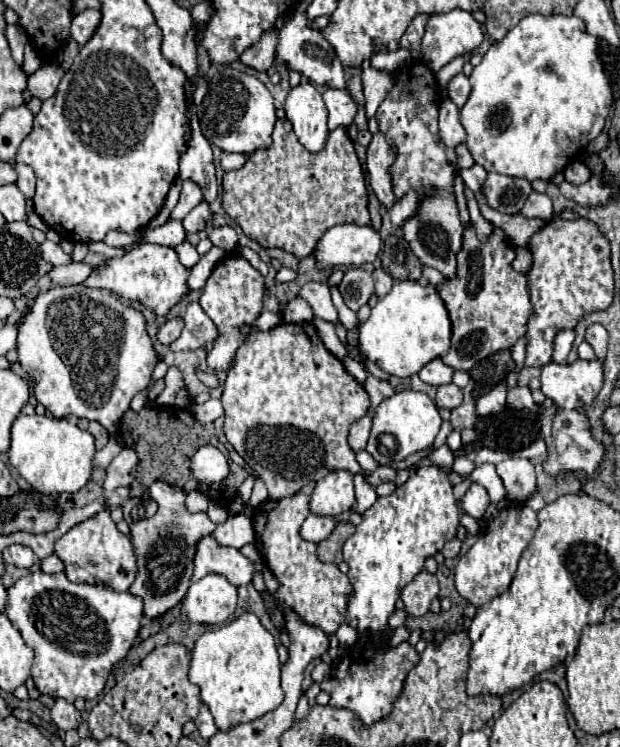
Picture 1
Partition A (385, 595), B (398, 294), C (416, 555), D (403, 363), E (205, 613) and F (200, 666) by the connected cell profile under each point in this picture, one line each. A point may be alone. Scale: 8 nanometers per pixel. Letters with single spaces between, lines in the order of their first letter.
A C
B D
E
F

